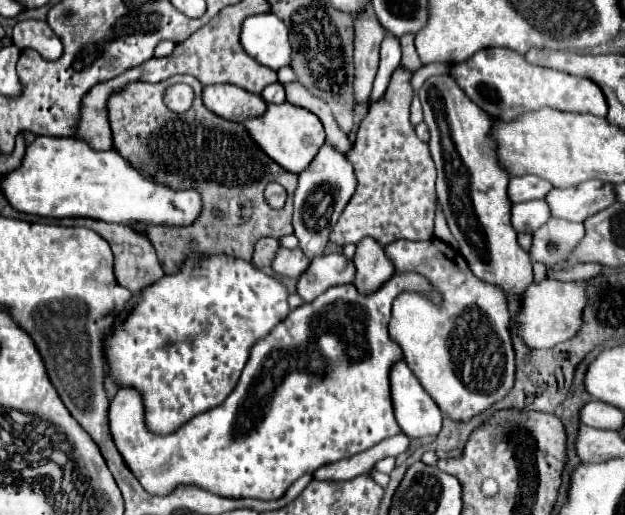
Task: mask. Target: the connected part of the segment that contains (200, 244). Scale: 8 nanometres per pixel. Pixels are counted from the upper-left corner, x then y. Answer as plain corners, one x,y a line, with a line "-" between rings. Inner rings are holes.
175,76
175,78
169,78
167,82
159,82
159,84
133,82
123,92
113,94
111,102
109,102
109,122
111,122
111,130
113,130
115,150
123,158
129,158
129,162
139,172
143,172
147,178
163,182
175,190
195,188
203,194
205,210
203,210
199,222
195,222
191,226
185,226
185,228
165,228
165,226
151,228
151,226
147,226
145,230
141,226
135,226
137,232
143,232
145,236
151,238
151,242
157,250
157,256
163,264
165,274
177,274
189,258
207,258
207,256
223,254
223,256
233,256
233,258
241,258
241,260
249,262
253,256
253,246
259,238
263,238
263,236
281,238
281,236
287,236
293,232
291,214
293,214
293,192
297,188
297,174
287,172
275,160
271,160
267,154
263,154
263,150
249,136
245,124
229,122
229,120
213,114
211,110
207,110
201,100
201,92
203,92
203,84
197,78
-
177,82
185,82
195,90
193,106
185,114
175,114
163,104
165,90
-
269,182
277,182
287,190
287,202
281,210
271,208
263,198
263,190
-
237,196
241,196
241,224
235,224
229,220
229,208
231,208
229,202

